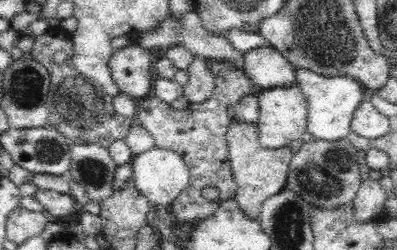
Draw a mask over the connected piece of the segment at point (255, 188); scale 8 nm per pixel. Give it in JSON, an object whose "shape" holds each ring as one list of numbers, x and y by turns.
{"shape":[[233,121,226,135,231,171,237,184,234,199,245,216,251,220,259,218,262,205,267,198,285,188,289,164,294,156,289,146,277,150,264,149,259,142,258,129,256,122,248,124]]}

